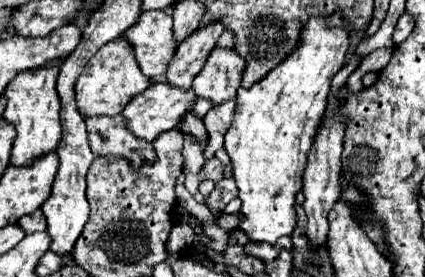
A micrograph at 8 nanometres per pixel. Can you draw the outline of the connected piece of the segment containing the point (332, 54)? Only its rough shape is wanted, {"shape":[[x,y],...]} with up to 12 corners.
{"shape":[[311,17],[299,47],[237,93],[225,133],[239,229],[275,245],[347,29]]}

